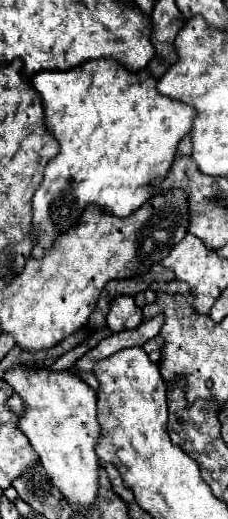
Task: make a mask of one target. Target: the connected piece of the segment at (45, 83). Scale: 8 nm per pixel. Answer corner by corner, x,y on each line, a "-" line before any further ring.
95,59
69,71
41,71
31,77
31,85
39,93
45,111
45,127
59,143
59,153
47,163
43,183
35,191
31,203
33,223
37,221
39,231
31,251
35,259
41,259
43,253
53,247
59,235
73,229
89,205
97,205
101,211
121,219
129,217
151,197
149,183
157,175
163,177
169,171
175,159
177,143
191,129
195,109
171,97
159,95
155,83
157,81
149,75
147,69
131,73
113,59

